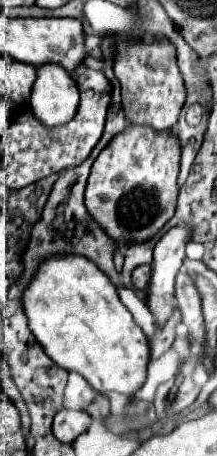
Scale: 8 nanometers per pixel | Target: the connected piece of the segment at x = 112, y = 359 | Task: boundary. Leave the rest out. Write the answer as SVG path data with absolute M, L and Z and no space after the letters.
M53 257L45 261L39 269L39 275L33 277L31 285L23 293L23 307L29 319L29 329L33 331L45 353L65 371L75 371L85 377L97 393L107 395L115 391L131 399L143 387L151 351L149 339L135 325L131 313L121 303L109 277L103 277L103 273L99 273L99 269L91 265L91 261L85 261L85 257Z

